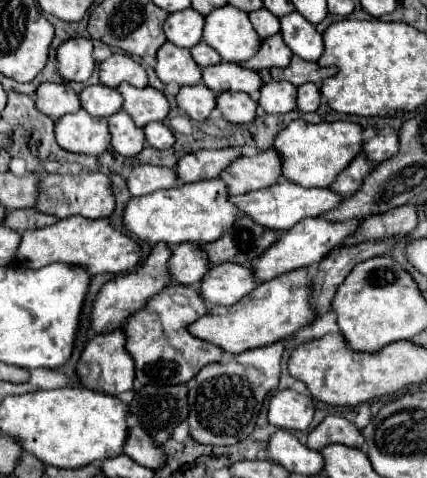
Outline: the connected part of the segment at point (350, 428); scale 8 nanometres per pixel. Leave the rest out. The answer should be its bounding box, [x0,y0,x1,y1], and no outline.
[307,416,363,450]

